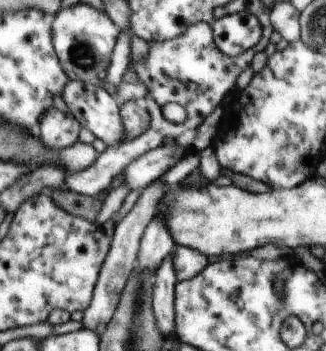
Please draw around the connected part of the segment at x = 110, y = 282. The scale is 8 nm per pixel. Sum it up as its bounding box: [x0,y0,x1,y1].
[81,177,169,335]

